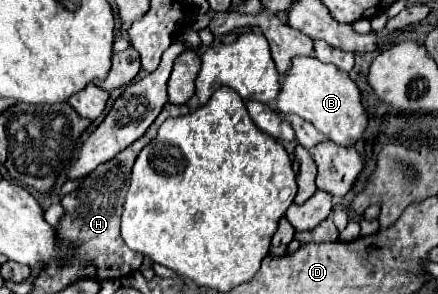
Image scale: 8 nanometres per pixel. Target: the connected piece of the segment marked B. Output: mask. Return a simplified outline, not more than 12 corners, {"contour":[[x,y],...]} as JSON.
{"contour":[[299,56],[277,108],[353,146],[369,116],[349,74]]}

